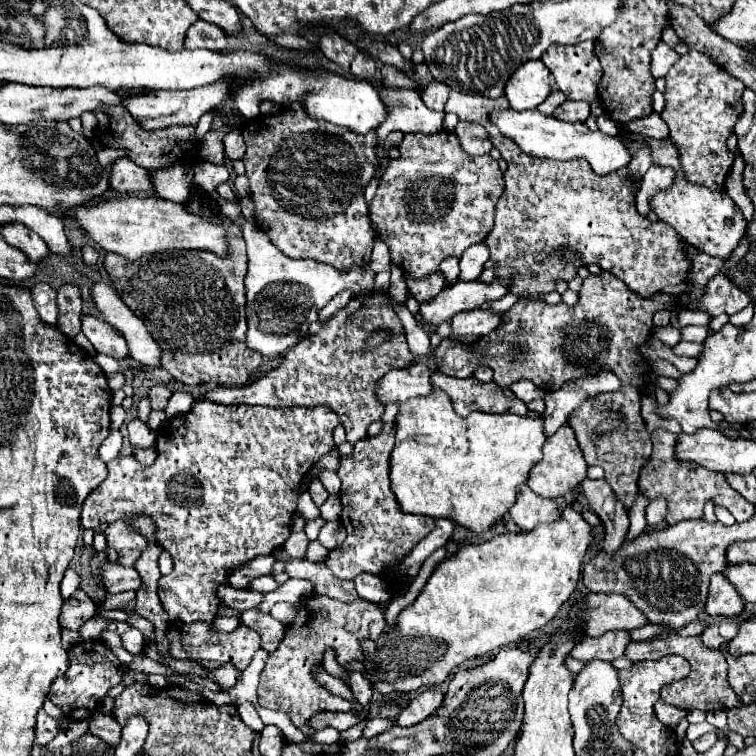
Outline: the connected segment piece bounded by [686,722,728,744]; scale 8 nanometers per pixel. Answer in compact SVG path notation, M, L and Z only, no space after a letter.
M702 722L702 724L690 724L688 726L688 732L686 732L686 738L690 740L690 742L694 742L696 738L700 738L702 734L706 734L706 732L710 732L710 730L714 730L714 732L718 732L718 736L720 736L720 740L726 740L726 744L728 744L728 738L720 732L720 730L716 730L716 728L712 728L708 722Z

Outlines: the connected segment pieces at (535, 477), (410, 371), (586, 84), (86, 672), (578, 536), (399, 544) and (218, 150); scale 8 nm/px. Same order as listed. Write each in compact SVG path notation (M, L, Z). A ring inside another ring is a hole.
M564 424L556 430L554 436L550 436L550 440L546 440L544 458L530 470L528 486L544 498L558 498L558 496L564 496L570 490L574 490L586 478L586 468L588 468L588 464L576 442L576 434L568 424Z
M416 362L410 368L388 372L378 384L378 398L382 402L406 402L414 396L428 396L434 390L430 376L432 372L426 362Z
M582 42L576 46L551 45L541 60L549 68L559 90L570 100L596 98L596 86L602 76L598 56L594 54L594 42Z
M98 640L76 644L74 648L70 648L68 656L70 656L70 666L68 666L66 674L62 674L54 680L48 698L58 708L62 708L62 712L68 720L84 720L92 712L98 710L106 692L120 682L124 672L122 672L122 666L120 666L118 658Z
M574 506L564 508L558 522L540 524L532 532L498 534L484 544L464 546L456 556L436 564L430 580L418 598L406 606L396 624L386 628L376 640L362 640L362 674L380 694L414 692L422 686L440 686L454 668L468 660L484 658L498 646L522 640L526 634L546 626L560 606L570 598L580 580L580 564L592 542L592 528Z
M384 424L378 436L360 440L354 446L354 454L344 456L338 468L338 476L342 480L340 522L348 536L340 548L328 552L324 562L338 578L354 580L354 576L362 572L390 578L386 566L394 560L400 560L400 556L406 556L406 552L410 552L434 528L434 520L428 516L406 516L404 512L398 512L398 504L394 504L394 492L390 492L388 478L394 432L394 424Z
M222 126L220 130L210 130L200 142L200 160L222 164L224 162L224 136L232 130L232 126Z

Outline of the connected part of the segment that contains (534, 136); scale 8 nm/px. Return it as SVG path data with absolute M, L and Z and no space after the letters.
M502 110L502 112L492 112L494 124L498 124L500 132L504 136L510 136L522 152L538 158L552 158L552 160L574 160L582 158L590 164L592 172L598 176L606 176L610 172L616 172L622 166L628 166L632 160L630 150L622 142L622 136L608 136L602 130L592 132L586 124L566 124L562 120L556 120L554 116L544 116L538 110L526 110L526 112L516 112L516 110Z

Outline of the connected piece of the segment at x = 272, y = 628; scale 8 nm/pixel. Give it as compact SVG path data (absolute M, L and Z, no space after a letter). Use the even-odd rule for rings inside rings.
M250 608L250 610L244 610L240 614L242 618L242 624L256 630L262 638L262 648L268 650L268 652L274 652L278 648L278 644L282 642L284 638L284 626L274 620L270 614L264 614L260 612L258 608Z

